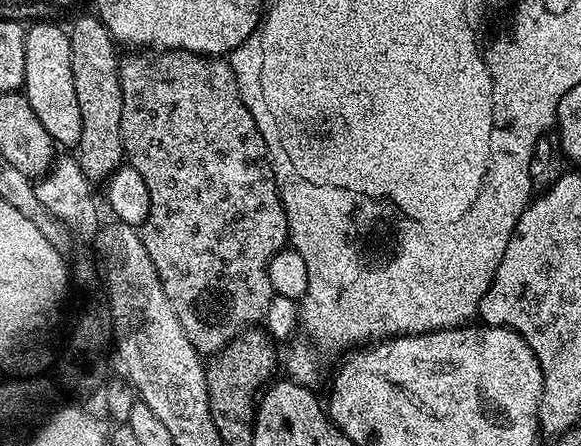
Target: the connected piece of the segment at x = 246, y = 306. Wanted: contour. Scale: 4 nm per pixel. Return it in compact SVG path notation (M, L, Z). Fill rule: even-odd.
M166 49L158 53L127 53L127 56L122 56L119 65L119 77L124 97L120 113L123 154L129 166L141 173L145 189L149 189L149 217L141 228L145 253L149 253L149 261L153 261L153 269L157 269L157 277L165 289L165 297L169 297L169 305L173 305L173 313L177 313L177 321L181 321L185 337L189 337L200 356L210 357L227 346L239 332L248 330L252 325L258 324L255 323L258 319L260 322L266 316L273 298L273 288L267 276L267 263L276 251L284 250L289 243L287 218L279 196L279 187L275 183L275 174L271 172L271 161L267 158L267 146L263 143L249 109L243 103L235 74L226 58Z

